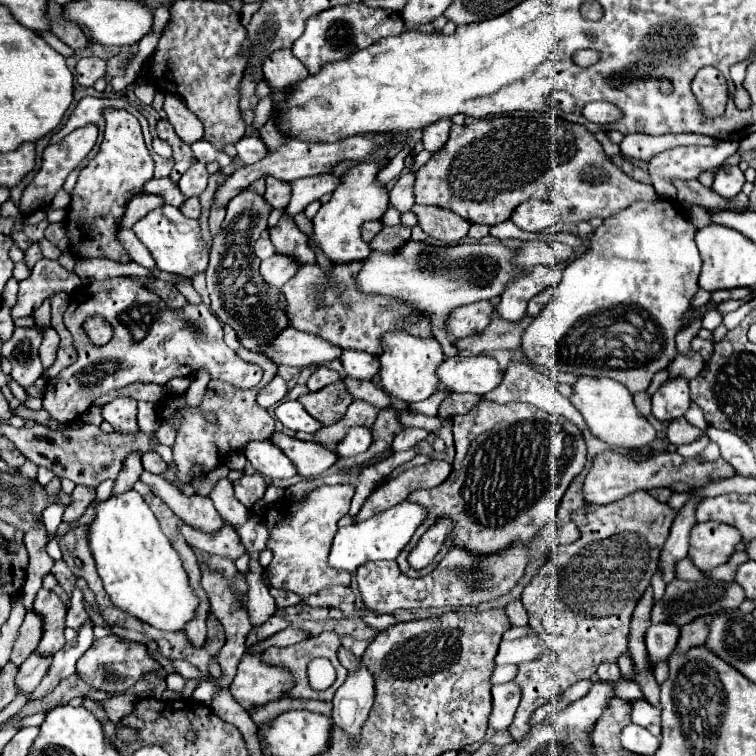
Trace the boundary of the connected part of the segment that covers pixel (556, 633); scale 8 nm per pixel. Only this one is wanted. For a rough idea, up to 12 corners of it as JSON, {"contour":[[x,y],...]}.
{"contour":[[644,490],[584,512],[524,588],[548,652],[518,666],[508,728],[530,732],[602,662],[632,612],[676,510]]}

